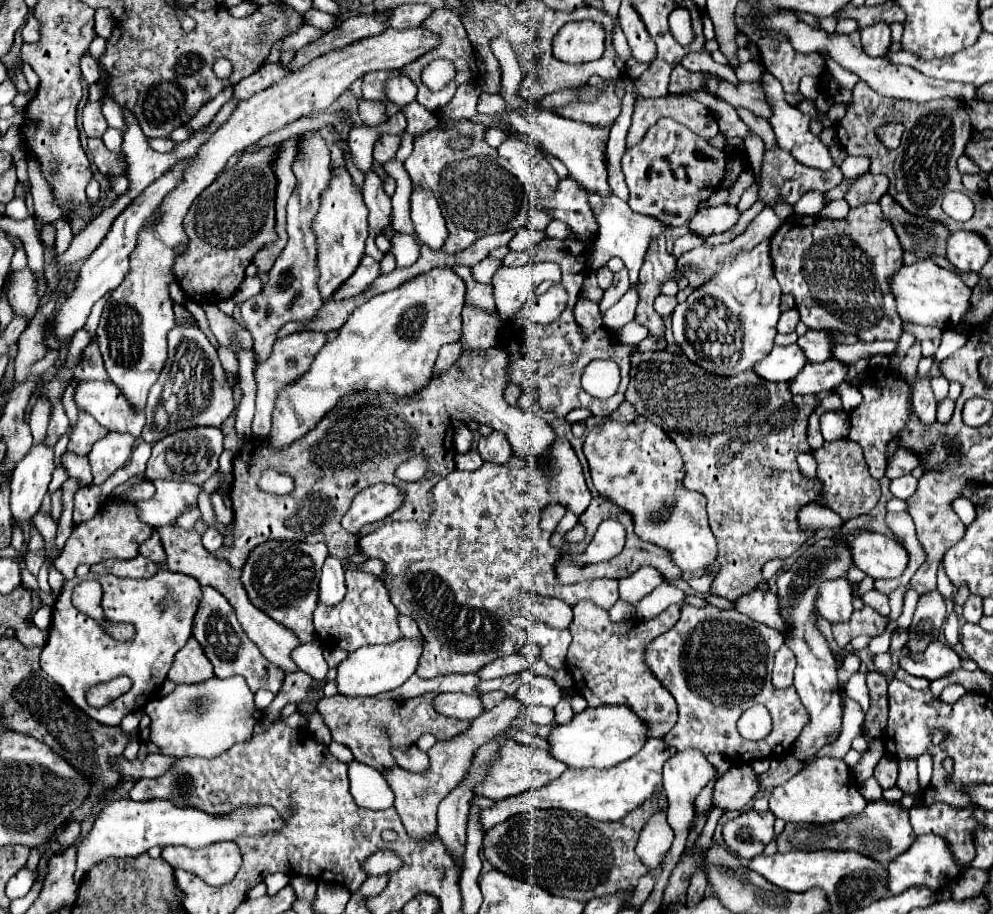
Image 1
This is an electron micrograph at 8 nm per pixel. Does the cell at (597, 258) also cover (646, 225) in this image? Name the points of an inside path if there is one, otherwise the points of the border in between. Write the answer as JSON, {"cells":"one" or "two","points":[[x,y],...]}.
{"cells":"one","points":[[613,250]]}

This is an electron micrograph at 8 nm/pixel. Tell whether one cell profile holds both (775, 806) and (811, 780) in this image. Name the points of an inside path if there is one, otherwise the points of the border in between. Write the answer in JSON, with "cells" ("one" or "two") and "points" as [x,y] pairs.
{"cells":"one","points":[[778,807]]}

